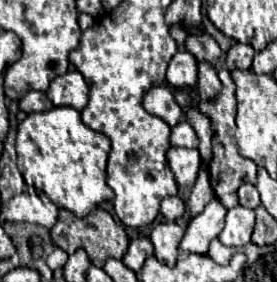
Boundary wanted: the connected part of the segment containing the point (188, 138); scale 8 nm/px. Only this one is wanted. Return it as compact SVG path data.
M178 122L172 128L170 144L172 146L184 146L184 148L196 148L198 146L198 136L196 136L194 128L188 122Z

